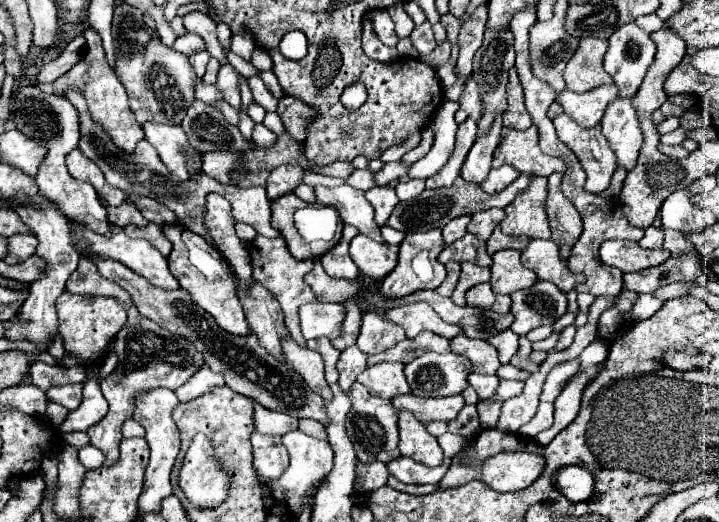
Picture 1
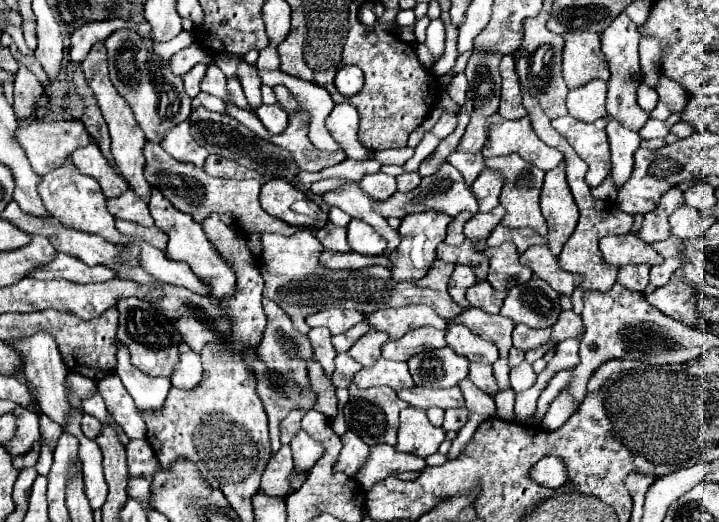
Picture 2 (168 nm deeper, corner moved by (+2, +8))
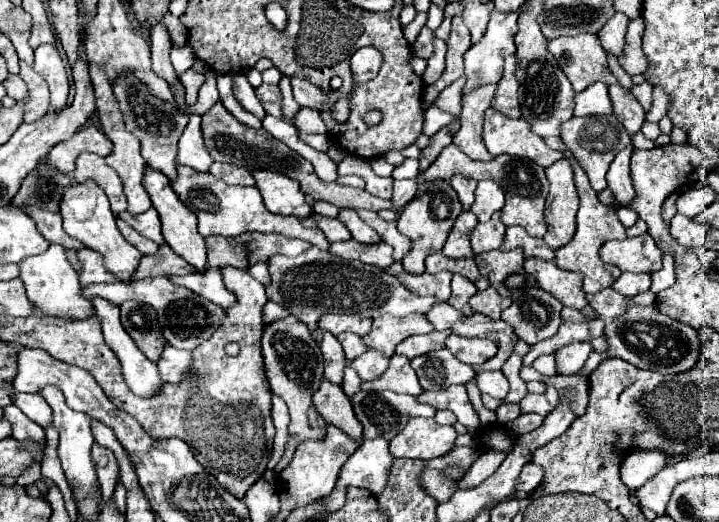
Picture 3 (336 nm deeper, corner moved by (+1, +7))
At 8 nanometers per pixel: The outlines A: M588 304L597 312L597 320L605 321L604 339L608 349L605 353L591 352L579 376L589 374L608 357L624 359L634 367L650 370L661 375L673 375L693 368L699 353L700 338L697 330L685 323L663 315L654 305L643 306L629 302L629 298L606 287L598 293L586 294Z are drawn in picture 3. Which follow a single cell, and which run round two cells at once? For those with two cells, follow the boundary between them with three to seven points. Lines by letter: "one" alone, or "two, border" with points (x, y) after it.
A: one

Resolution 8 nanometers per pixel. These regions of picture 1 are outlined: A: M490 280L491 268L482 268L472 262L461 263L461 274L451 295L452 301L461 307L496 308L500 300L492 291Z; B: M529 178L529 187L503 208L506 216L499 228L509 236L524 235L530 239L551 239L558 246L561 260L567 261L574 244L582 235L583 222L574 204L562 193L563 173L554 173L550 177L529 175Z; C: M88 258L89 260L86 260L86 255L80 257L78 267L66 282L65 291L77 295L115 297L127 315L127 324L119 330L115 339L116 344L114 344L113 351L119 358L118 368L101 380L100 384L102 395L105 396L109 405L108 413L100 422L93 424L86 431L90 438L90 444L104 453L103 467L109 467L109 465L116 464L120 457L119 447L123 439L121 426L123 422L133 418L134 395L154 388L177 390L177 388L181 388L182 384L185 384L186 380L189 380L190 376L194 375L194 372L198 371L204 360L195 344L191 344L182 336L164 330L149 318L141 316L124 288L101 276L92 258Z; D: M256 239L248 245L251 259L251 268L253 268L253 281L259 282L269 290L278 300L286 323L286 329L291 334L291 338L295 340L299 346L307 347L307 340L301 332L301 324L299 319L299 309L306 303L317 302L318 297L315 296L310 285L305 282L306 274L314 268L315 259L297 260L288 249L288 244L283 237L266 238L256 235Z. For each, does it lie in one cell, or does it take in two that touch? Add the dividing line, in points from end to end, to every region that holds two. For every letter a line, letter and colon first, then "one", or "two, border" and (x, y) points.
A: two, border (488, 283), (482, 282), (474, 285), (465, 294), (464, 300), (467, 304)
B: two, border (547, 177), (544, 208), (551, 238)
C: one
D: one

